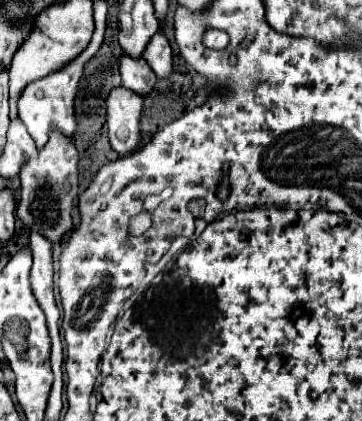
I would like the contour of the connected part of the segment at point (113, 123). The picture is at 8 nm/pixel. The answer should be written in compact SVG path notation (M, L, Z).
M114 88L108 96L110 144L120 156L128 156L140 146L142 98L126 88Z

